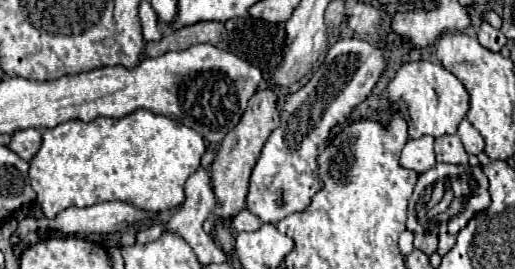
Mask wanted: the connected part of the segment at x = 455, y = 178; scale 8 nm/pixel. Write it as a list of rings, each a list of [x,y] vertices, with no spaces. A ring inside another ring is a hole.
[[[435,164],[431,170],[419,174],[417,178],[417,184],[415,184],[415,190],[413,190],[413,196],[409,200],[409,208],[407,208],[407,230],[409,232],[429,232],[429,234],[441,234],[441,232],[449,232],[449,234],[459,234],[461,228],[467,226],[467,222],[477,214],[477,212],[483,212],[491,206],[491,196],[489,196],[489,184],[487,184],[487,176],[483,172],[481,166],[443,166],[443,164]],[[439,180],[447,182],[453,192],[453,202],[451,206],[447,208],[445,214],[419,214],[419,202],[423,200],[425,192],[429,188],[433,188]]]

